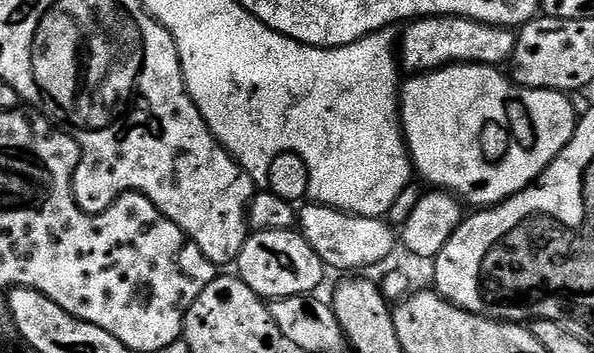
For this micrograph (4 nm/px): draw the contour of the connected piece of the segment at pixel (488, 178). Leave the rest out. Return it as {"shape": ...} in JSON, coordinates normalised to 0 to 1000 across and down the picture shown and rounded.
{"shape":[[[756,181],[753,193],[739,193],[734,204],[712,204],[689,218],[690,229],[678,235],[673,249],[673,326],[677,331],[677,380],[684,388],[684,414],[690,425],[690,459],[695,484],[712,510],[724,521],[726,535],[742,538],[763,550],[779,581],[800,578],[800,592],[828,589],[832,581],[875,550],[901,510],[916,493],[916,482],[938,448],[943,425],[956,414],[956,402],[966,377],[970,317],[966,329],[966,295],[958,269],[949,261],[929,261],[924,249],[872,249],[862,235],[850,201],[823,181]]]}

